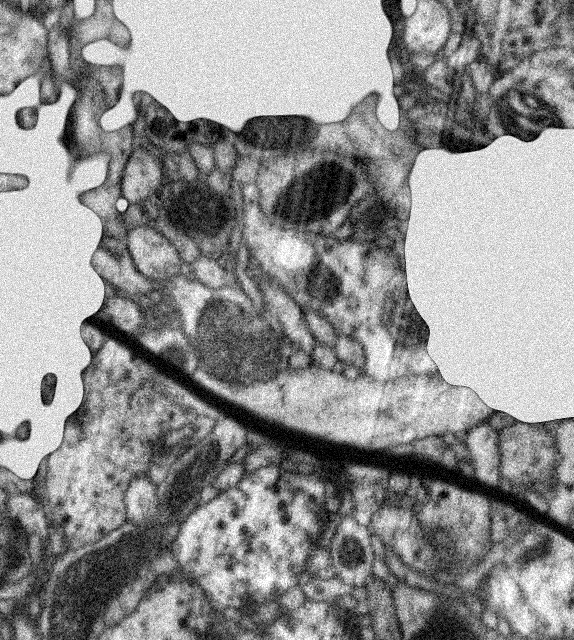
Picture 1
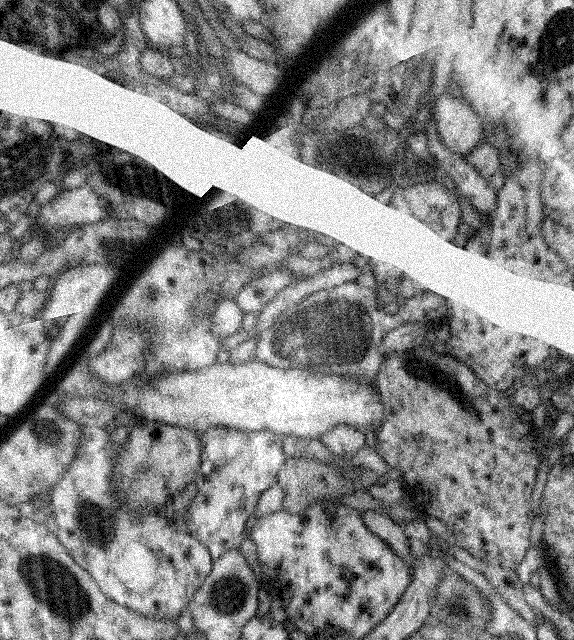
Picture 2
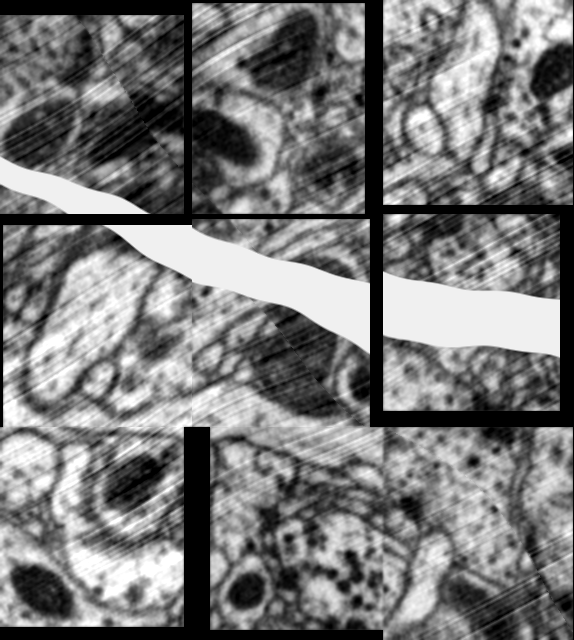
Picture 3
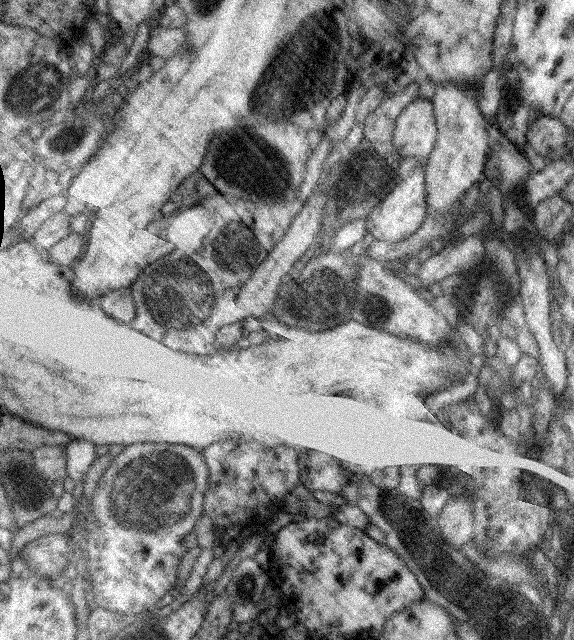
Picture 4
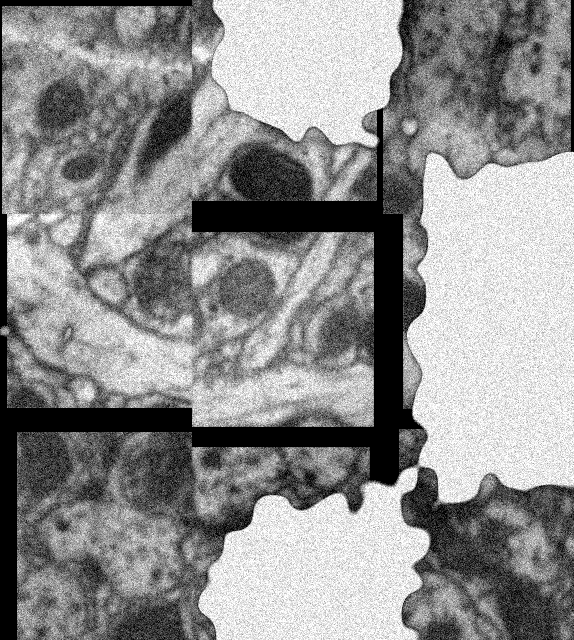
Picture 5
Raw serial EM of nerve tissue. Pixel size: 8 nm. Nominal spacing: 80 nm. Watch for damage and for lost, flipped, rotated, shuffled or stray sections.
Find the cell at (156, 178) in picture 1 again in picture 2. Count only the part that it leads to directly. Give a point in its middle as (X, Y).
(459, 127)

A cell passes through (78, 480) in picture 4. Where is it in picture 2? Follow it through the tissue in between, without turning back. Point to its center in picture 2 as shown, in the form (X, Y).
(149, 567)

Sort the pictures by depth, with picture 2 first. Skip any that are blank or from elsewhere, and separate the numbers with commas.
2, 3, 1, 4, 5

